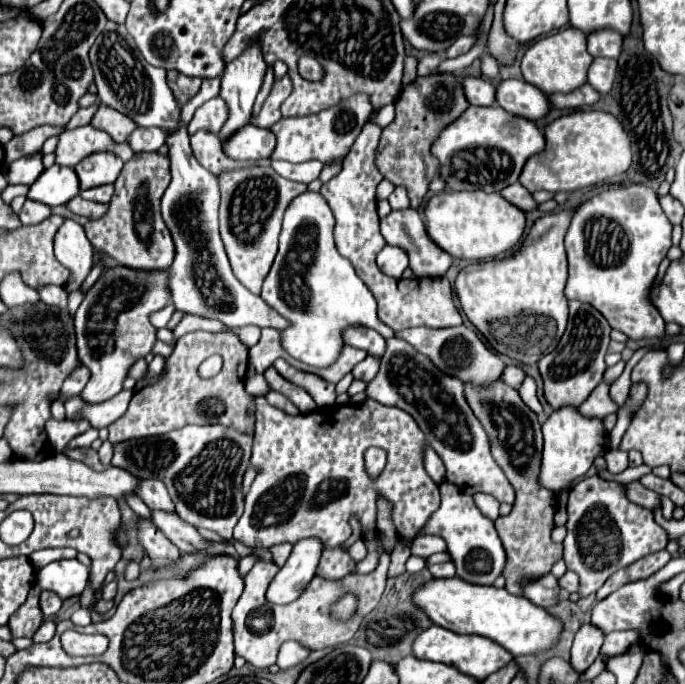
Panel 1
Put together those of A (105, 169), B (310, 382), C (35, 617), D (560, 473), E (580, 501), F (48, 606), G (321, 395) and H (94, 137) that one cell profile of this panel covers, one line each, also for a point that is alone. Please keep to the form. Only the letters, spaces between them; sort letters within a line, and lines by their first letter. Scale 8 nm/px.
A
B G
C
D
E
F
H

